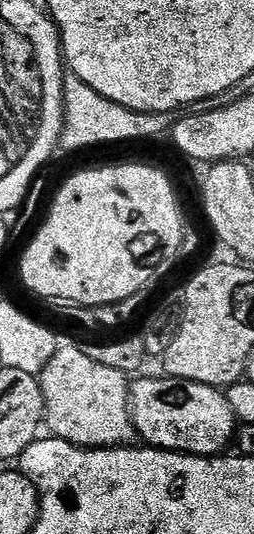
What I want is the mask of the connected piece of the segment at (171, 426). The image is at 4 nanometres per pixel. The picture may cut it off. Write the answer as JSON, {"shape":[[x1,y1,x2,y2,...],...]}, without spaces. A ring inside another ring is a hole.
{"shape":[[139,379,130,384,129,402,131,420,135,422,136,436,146,446,160,447,163,451,183,451,186,455,221,455,232,446,237,420,229,409,226,394,218,387,201,385,184,379]]}

